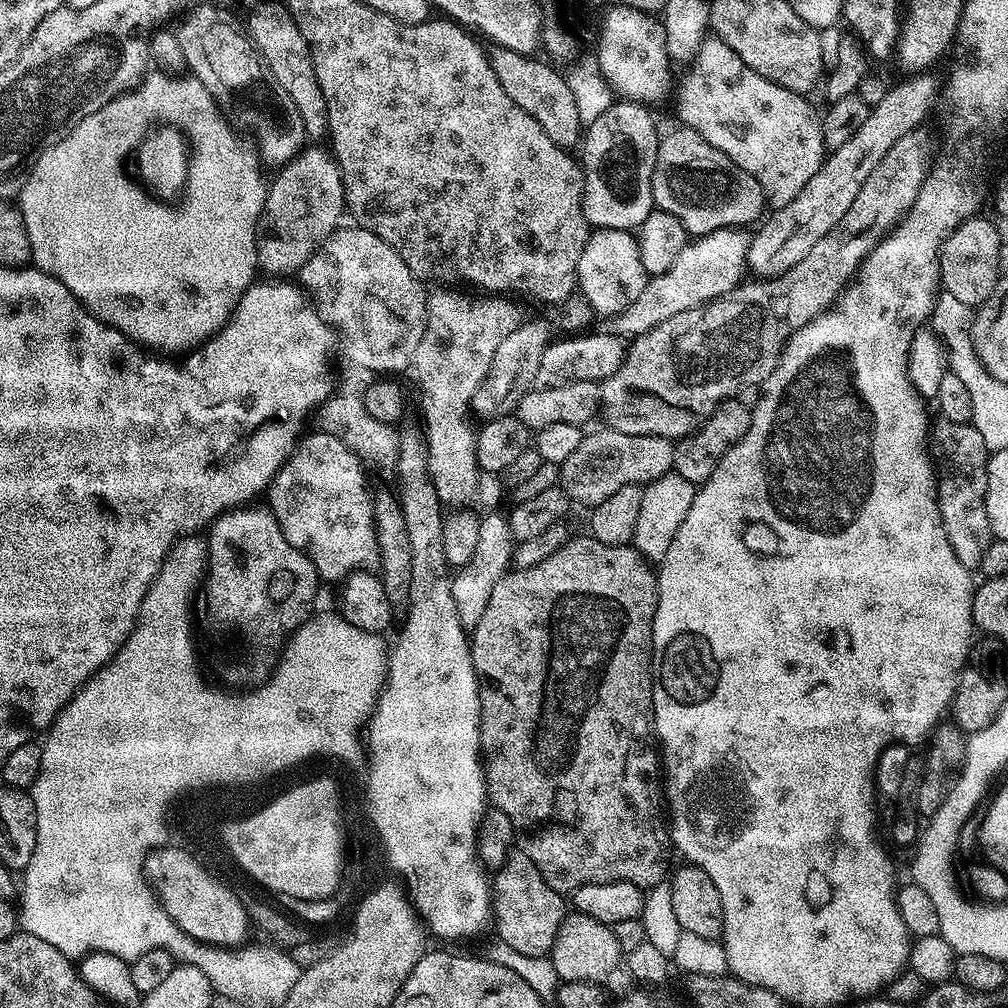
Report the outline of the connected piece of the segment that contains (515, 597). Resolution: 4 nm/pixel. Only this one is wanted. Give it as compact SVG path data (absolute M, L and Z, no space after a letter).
M584 534L577 540L576 537L569 538L558 551L550 554L550 558L538 562L538 566L517 567L515 571L506 571L494 586L490 602L486 602L486 611L482 618L478 618L478 626L470 632L472 665L476 681L480 684L480 754L487 799L492 808L502 810L502 814L510 818L515 847L524 852L534 866L538 866L542 878L554 891L571 894L587 884L602 882L630 882L651 890L670 872L670 828L662 811L662 760L654 739L652 718L652 627L660 593L657 573L635 546L606 546L590 534Z

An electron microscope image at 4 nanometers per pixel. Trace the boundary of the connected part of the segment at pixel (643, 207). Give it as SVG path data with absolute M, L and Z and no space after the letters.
M613 102L609 108L587 125L582 132L582 143L579 145L579 163L584 173L584 219L593 229L617 228L623 232L639 229L642 222L654 210L652 202L652 171L662 139L656 133L656 120L649 109L640 102Z

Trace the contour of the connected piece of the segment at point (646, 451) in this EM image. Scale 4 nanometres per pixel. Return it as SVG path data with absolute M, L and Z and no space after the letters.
M611 430L588 432L578 448L574 450L564 464L559 465L559 487L564 489L569 501L587 506L601 504L614 490L622 486L639 484L647 486L673 471L675 443L661 436L639 436L622 434Z

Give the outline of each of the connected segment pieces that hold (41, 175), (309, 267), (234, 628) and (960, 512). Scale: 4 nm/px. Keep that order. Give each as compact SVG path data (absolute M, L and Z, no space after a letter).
M111 100L109 104L102 106L102 110L90 114L82 122L78 122L78 126L74 126L70 130L70 134L66 134L66 138L62 138L56 144L49 144L36 159L36 163L33 164L31 172L28 173L25 179L23 188L18 193L18 207L24 219L26 234L30 238L30 246L32 247L31 263L39 268L41 272L58 278L62 282L62 286L66 286L66 290L70 290L70 294L74 294L74 298L78 298L80 303L92 315L97 316L103 324L108 324L111 328L117 328L123 336L136 341L137 344L156 354L166 354L162 352L187 354L199 348L211 336L215 336L224 327L224 323L232 317L232 312L236 309L236 304L242 298L242 294L254 283L258 276L256 267L256 224L260 221L260 215L262 214L266 180L263 180L256 170L258 164L253 153L251 151L248 151L249 153L243 152L240 149L240 144L236 141L238 139L237 133L230 127L229 121L224 119L222 126L210 126L210 122L214 122L214 118L213 120L208 120L208 118L210 118L208 112L198 114L196 116L196 128L190 126L190 135L186 137L186 143L192 147L192 153L189 154L188 160L185 156L186 148L183 144L185 141L179 133L164 130L161 131L164 132L162 134L153 134L154 130L161 127L158 122L152 122L152 128L146 128L142 132L142 138L138 138L138 143L141 144L138 150L141 176L154 189L166 196L178 195L180 187L184 184L184 197L181 198L180 204L167 204L166 201L151 196L132 177L133 173L130 171L129 164L130 157L127 154L120 156L122 158L122 172L120 172L120 168L116 168L116 100Z
M341 226L331 235L325 237L320 246L313 252L312 256L305 261L300 267L298 273L299 283L302 285L303 291L310 297L311 303L316 309L316 313L324 320L325 324L332 329L333 333L338 337L338 348L344 351L344 356L352 364L357 364L360 368L369 368L370 371L376 372L372 374L396 374L392 372L400 372L409 367L412 362L412 355L418 346L418 342L424 333L424 324L428 320L428 296L423 292L421 281L416 279L416 275L410 270L410 266L406 266L406 262L402 262L402 258L396 251L386 242L382 242L382 238L378 238L370 230L359 226Z
M239 506L222 513L211 521L206 535L208 562L202 596L208 599L208 609L204 612L204 624L209 638L220 647L216 652L220 659L216 668L221 678L229 680L232 686L258 686L271 675L276 668L278 649L289 634L313 615L316 587L322 584L308 555L286 542L271 508L252 507L256 506Z
M943 418L937 421L930 428L930 455L936 469L936 498L940 502L940 517L950 538L950 546L954 546L954 554L958 554L958 562L968 568L968 534L958 530L966 530L968 526L972 528L974 518L978 522L982 512L986 512L980 508L980 500L986 498L990 451L971 422L963 424Z

